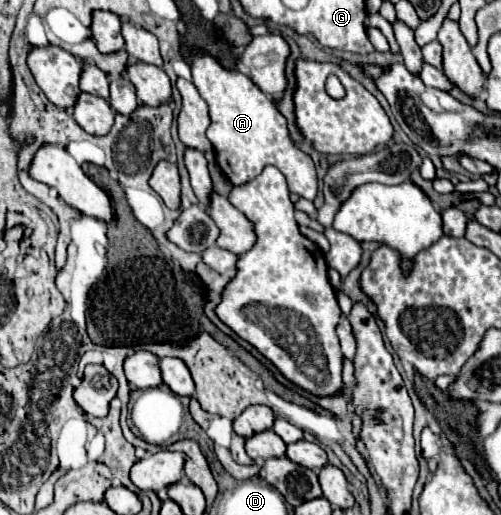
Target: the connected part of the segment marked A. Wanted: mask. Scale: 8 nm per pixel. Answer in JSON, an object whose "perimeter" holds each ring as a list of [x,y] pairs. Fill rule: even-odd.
{"perimeter":[[[201,50],[193,52],[193,84],[199,94],[209,104],[211,126],[207,130],[207,138],[215,148],[215,158],[223,174],[235,186],[245,186],[255,176],[259,176],[265,164],[273,164],[287,178],[289,190],[299,194],[301,198],[315,200],[317,196],[317,172],[311,156],[295,146],[289,136],[287,120],[277,110],[273,98],[263,94],[259,86],[251,82],[245,74],[237,70],[225,70],[213,56],[203,54]]]}

